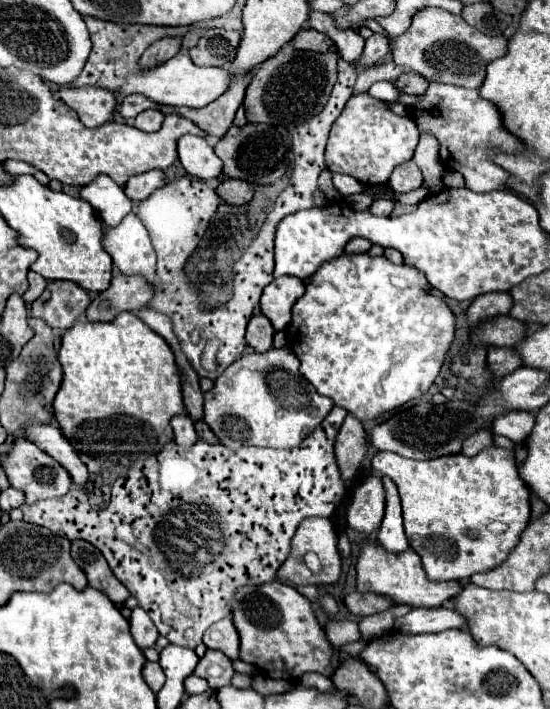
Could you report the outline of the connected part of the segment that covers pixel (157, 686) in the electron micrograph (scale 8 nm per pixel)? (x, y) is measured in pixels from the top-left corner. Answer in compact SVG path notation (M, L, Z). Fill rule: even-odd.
M147 662L143 666L143 678L151 686L153 692L159 692L165 684L165 674L163 674L163 668L159 666L159 662Z

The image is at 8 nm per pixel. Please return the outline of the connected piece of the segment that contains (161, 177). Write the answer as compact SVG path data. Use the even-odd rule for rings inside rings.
M149 170L145 174L139 174L139 176L133 176L127 184L125 184L125 194L135 200L135 202L141 202L145 200L147 196L151 196L151 192L155 192L157 188L161 188L163 184L167 184L167 176L163 170Z

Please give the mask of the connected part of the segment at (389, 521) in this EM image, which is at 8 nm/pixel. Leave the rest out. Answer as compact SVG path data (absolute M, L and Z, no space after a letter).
M383 476L383 482L385 482L385 490L387 490L387 506L385 506L383 524L375 536L375 542L391 554L401 554L409 548L409 542L403 532L401 500L399 500L395 484L387 476Z

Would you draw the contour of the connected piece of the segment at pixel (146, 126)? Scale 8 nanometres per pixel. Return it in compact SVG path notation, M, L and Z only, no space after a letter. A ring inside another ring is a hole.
M149 108L149 110L143 110L137 118L135 118L135 126L143 132L155 132L159 130L163 124L163 112L161 110L155 110L155 108Z

